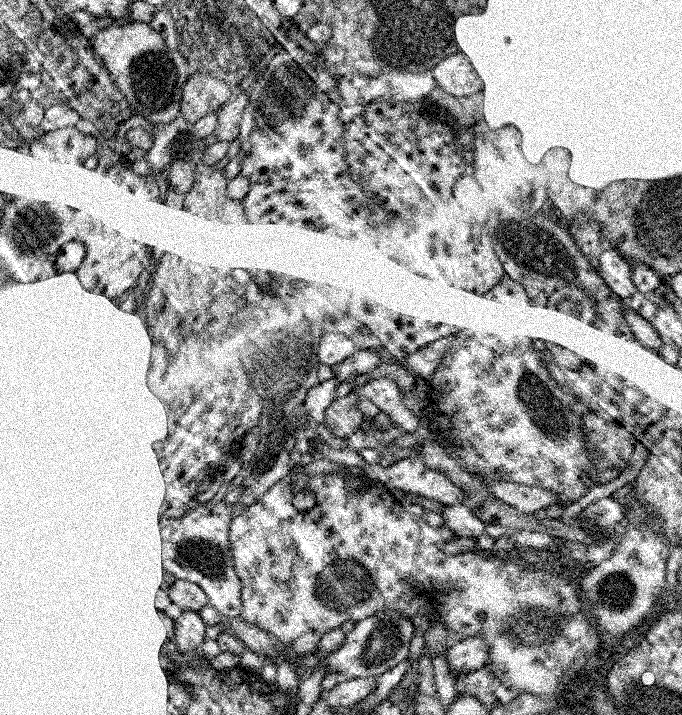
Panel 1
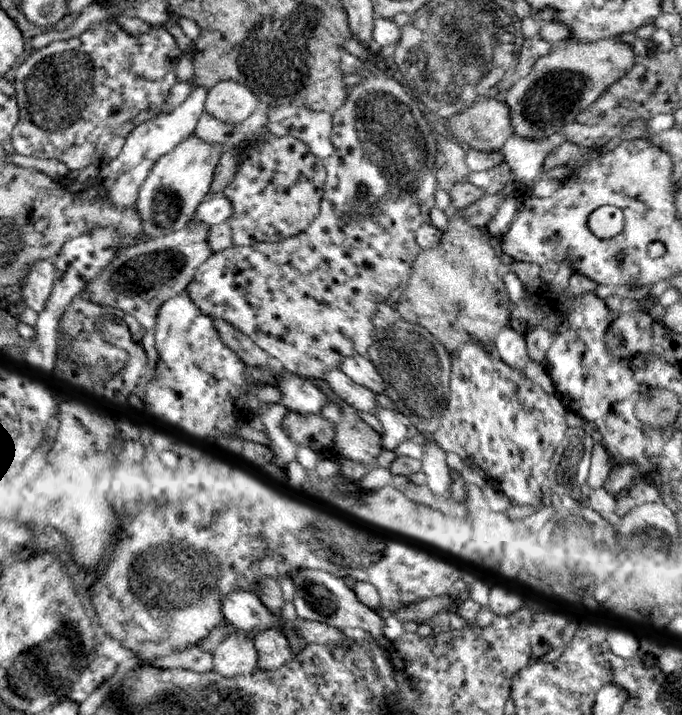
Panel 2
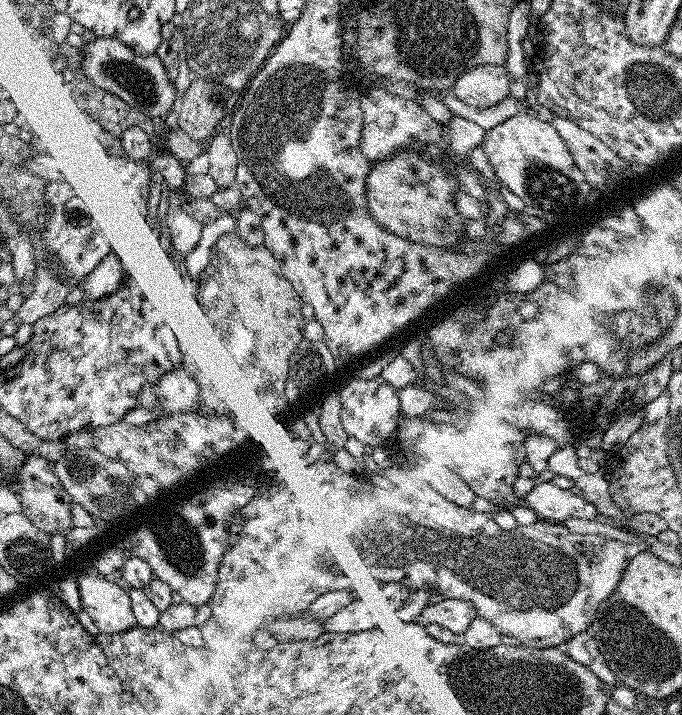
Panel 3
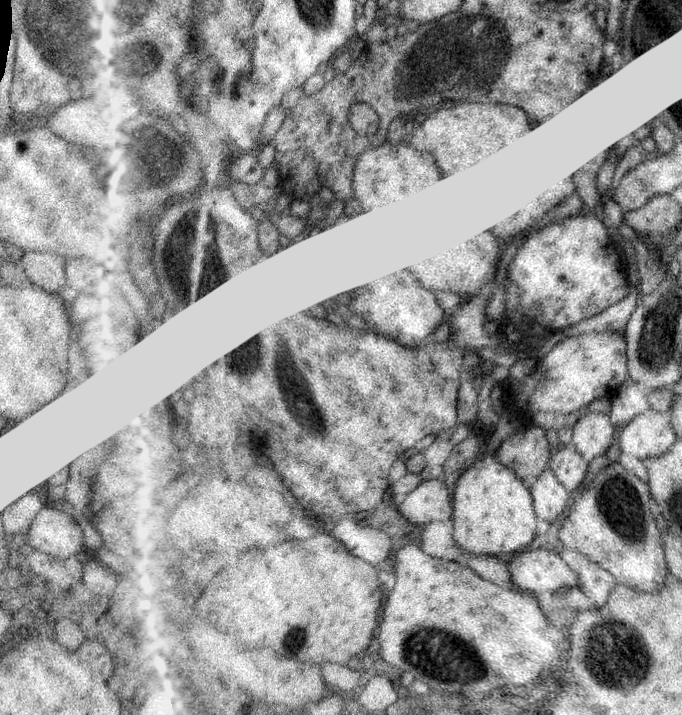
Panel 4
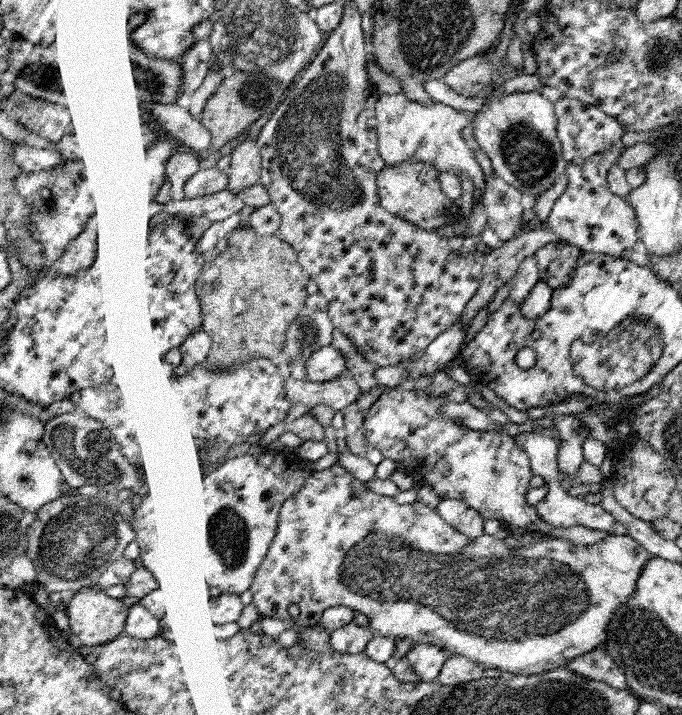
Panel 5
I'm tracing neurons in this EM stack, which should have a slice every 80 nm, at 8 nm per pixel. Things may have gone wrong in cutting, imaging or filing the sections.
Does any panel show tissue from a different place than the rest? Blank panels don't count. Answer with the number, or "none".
4

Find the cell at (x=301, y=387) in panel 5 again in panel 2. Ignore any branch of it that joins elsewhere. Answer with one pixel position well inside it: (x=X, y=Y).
(x=359, y=398)

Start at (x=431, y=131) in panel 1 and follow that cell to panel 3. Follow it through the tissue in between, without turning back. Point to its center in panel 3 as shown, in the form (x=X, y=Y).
(x=412, y=195)

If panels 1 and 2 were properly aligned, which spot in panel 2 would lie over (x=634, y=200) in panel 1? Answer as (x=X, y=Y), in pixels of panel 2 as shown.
(x=37, y=229)

